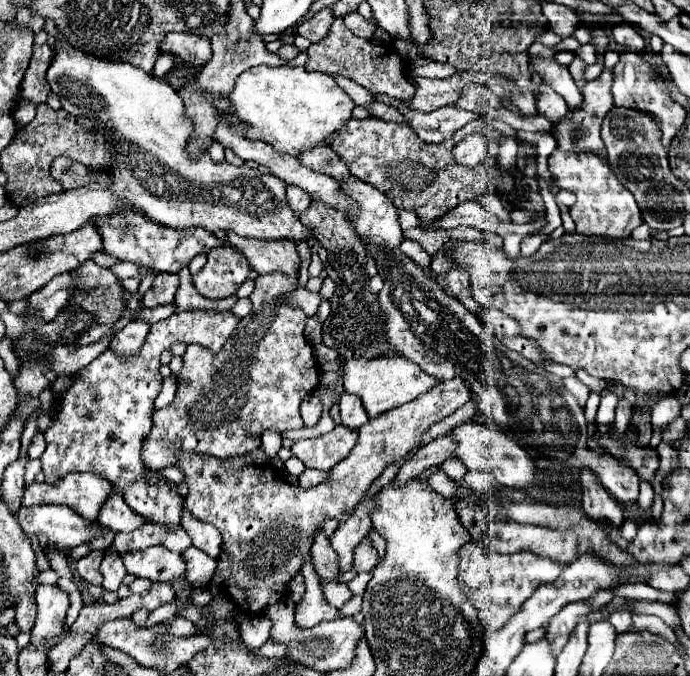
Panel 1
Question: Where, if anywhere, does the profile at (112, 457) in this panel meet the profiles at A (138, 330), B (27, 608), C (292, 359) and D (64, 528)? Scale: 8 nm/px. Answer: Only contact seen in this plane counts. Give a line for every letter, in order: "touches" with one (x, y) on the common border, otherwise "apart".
A: touches (139, 348)
B: apart
C: touches (144, 441)
D: apart

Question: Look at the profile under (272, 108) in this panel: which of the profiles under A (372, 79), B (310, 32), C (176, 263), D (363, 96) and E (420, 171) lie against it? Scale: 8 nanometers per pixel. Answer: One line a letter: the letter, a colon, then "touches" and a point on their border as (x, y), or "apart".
A: touches (317, 71)
B: apart
C: apart
D: touches (343, 89)
E: touches (339, 130)

